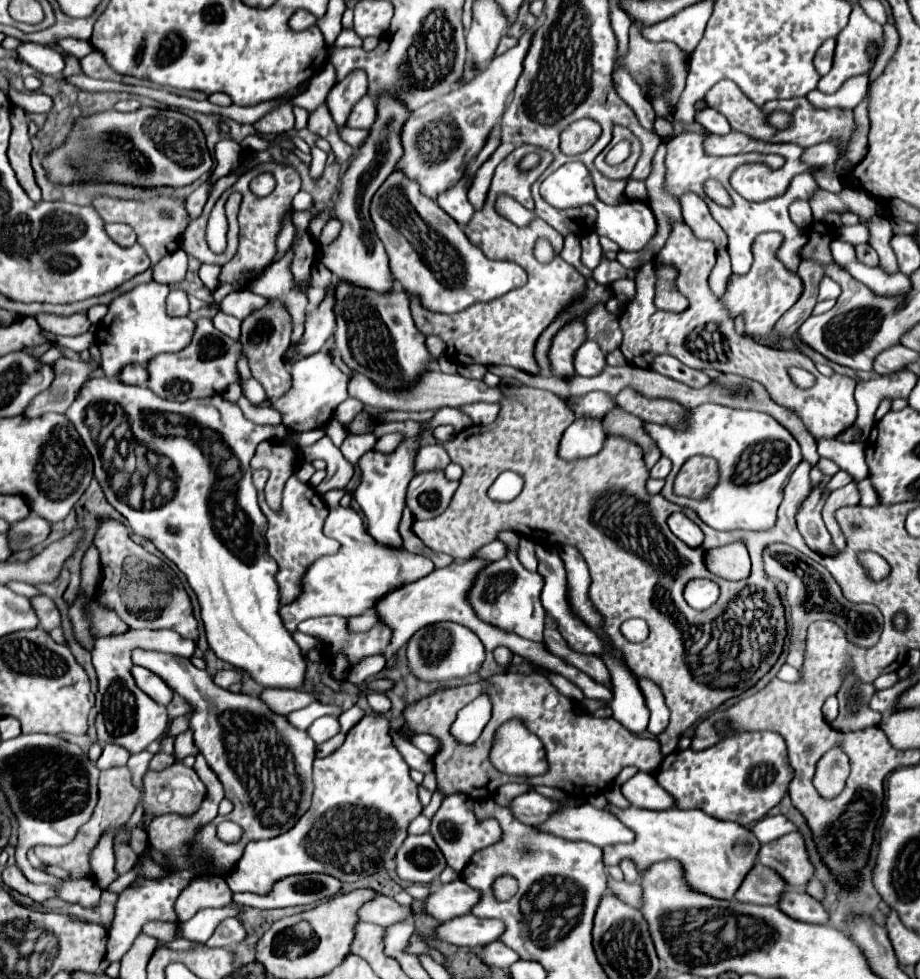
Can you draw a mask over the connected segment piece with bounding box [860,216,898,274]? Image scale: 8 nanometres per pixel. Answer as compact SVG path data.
M872 216L872 218L860 218L862 224L868 226L870 230L870 238L868 238L868 244L878 252L880 256L880 266L886 270L886 272L896 272L898 270L898 264L896 264L896 256L894 256L894 250L890 246L890 240L894 236L892 232L892 226L890 226L890 220L888 218L882 218L882 216Z

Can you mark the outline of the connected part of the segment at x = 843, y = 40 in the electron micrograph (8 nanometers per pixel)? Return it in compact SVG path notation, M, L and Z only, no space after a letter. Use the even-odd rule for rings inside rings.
M854 6L852 8L852 14L850 14L850 22L848 26L838 34L838 44L836 44L836 54L834 54L834 64L832 64L832 70L820 78L818 82L818 90L820 92L826 92L826 94L834 94L848 78L852 76L858 76L858 74L868 74L874 66L874 60L868 52L870 46L876 48L876 56L880 54L882 50L882 44L884 44L884 32L882 32L882 26L872 22L864 10L860 6Z

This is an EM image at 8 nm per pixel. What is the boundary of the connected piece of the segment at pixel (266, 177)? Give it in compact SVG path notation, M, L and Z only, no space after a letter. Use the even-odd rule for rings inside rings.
M260 174L260 176L254 178L254 182L252 182L252 192L264 196L264 194L270 194L270 192L272 192L272 186L274 186L272 174Z

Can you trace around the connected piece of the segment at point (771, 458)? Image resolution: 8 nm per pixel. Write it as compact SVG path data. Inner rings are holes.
M702 404L691 409L687 422L687 429L684 432L674 432L654 422L642 424L644 432L654 440L660 454L670 458L674 464L672 474L670 478L666 478L666 484L660 494L674 504L692 508L702 522L706 522L716 530L752 530L752 532L770 530L776 524L776 512L782 502L782 490L796 464L802 460L800 446L794 440L794 436L764 412L736 410L720 404ZM744 450L746 450L746 468L740 470L738 462ZM698 454L712 456L720 464L720 482L716 490L712 490L712 494L704 498L704 502L680 498L672 492L674 476L678 474L680 466L690 456Z

